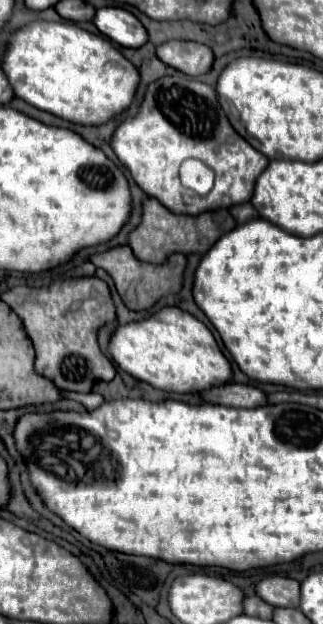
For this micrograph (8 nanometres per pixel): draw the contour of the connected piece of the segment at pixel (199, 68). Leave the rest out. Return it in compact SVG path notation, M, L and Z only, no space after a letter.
M167 41L157 47L157 55L169 67L191 77L207 73L215 61L215 55L207 45L193 41Z

